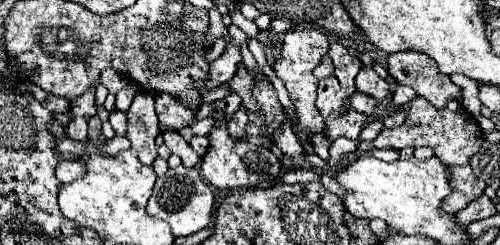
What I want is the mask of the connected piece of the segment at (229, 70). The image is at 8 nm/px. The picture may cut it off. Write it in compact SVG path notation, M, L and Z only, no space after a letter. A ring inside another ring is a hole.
M228 26L228 32L230 32L230 42L224 50L224 54L214 60L210 64L210 72L208 72L208 78L202 80L202 82L194 82L194 90L198 90L200 94L202 92L208 92L208 90L214 90L226 82L232 80L232 76L236 74L236 66L238 66L238 60L242 60L240 56L240 46L246 44L246 34L238 28L238 26Z

